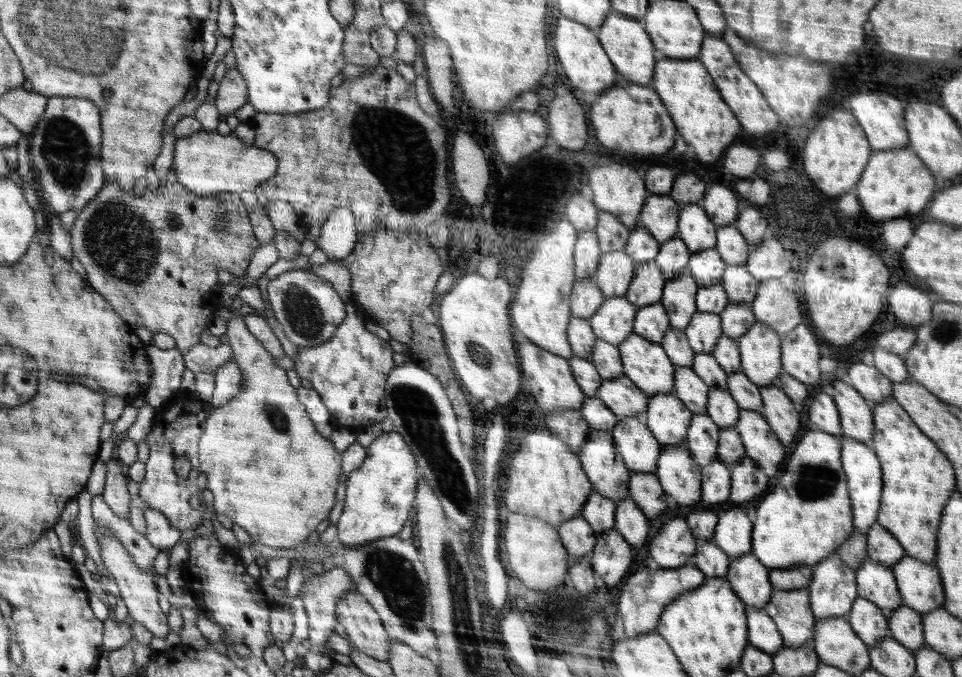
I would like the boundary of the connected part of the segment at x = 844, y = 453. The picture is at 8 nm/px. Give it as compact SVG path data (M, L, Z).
M841 435L841 443L840 460L847 476L847 489L849 490L853 512L853 528L866 535L871 526L876 523L881 505L883 485L881 464L873 448L868 448L868 446L861 442L843 435Z

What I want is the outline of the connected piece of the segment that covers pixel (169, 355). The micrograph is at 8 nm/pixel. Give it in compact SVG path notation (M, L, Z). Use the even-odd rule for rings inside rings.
M150 344L148 354L152 377L145 397L147 403L158 412L168 400L180 392L182 373L186 367L183 354L176 347L162 350Z

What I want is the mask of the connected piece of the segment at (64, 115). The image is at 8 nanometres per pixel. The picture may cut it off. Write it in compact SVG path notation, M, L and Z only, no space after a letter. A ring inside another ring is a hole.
M54 96L47 100L44 114L28 136L30 170L37 176L35 183L38 193L57 215L67 211L82 211L84 206L90 200L94 200L105 186L107 176L104 175L102 161L102 138L102 112L91 99Z

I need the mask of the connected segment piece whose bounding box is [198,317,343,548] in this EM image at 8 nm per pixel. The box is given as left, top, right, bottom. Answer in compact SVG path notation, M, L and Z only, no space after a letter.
M232 318L227 322L226 337L229 338L228 343L233 350L233 362L241 366L243 374L243 387L241 391L232 400L229 400L222 406L216 408L208 406L209 416L206 419L206 427L199 438L199 465L198 470L200 473L206 474L206 487L213 496L213 506L216 514L226 514L233 523L238 524L248 532L252 540L264 544L272 548L294 548L296 545L305 542L316 530L316 526L320 522L324 522L329 517L330 510L334 506L334 498L336 498L336 488L340 482L340 474L342 471L342 455L339 453L332 444L330 439L324 438L314 426L312 419L308 416L303 404L297 399L297 389L290 385L288 377L286 376L286 369L281 368L274 362L276 359L265 348L264 345L249 331L245 318Z

